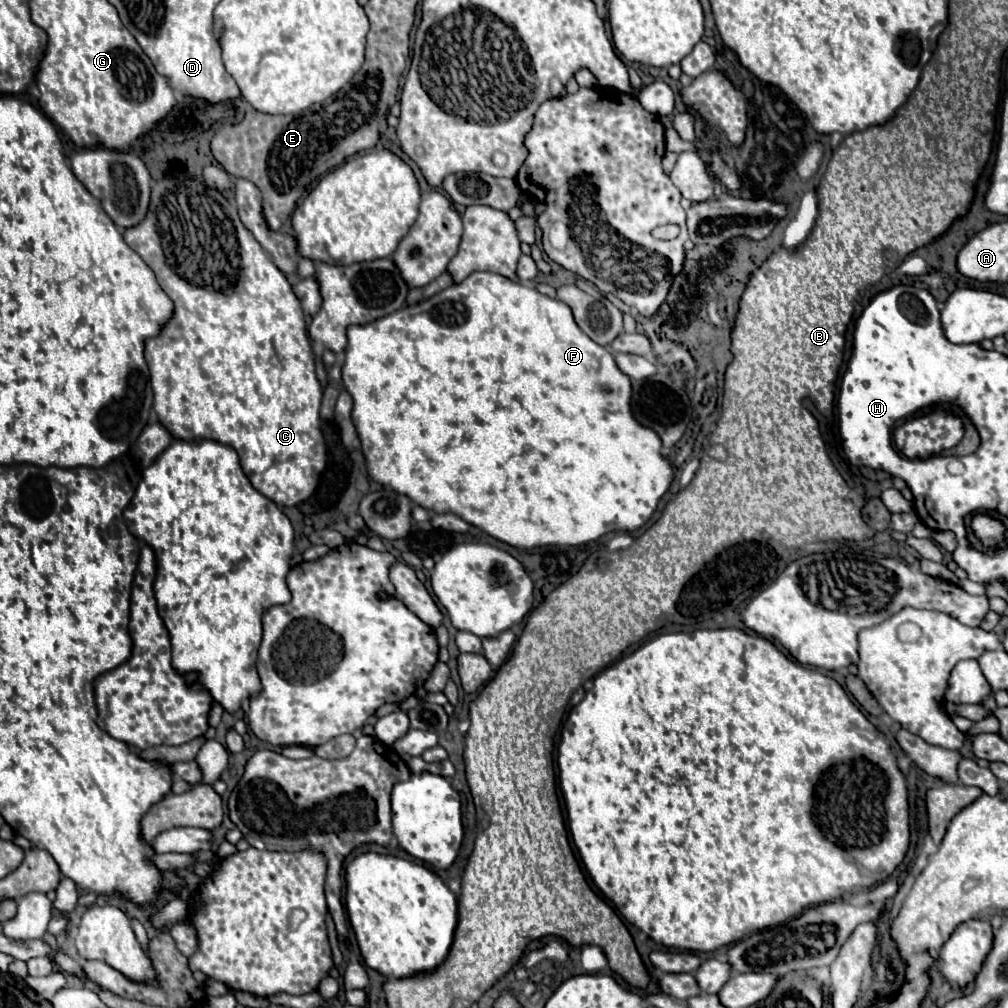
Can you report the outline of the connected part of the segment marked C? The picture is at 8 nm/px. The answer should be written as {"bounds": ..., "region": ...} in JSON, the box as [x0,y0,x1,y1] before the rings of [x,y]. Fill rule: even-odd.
{"bounds":[123,176,327,506],"region":[[[175,176],[169,178],[161,178],[161,180],[153,180],[151,184],[151,202],[149,202],[149,212],[147,216],[131,228],[125,228],[123,238],[125,242],[145,260],[145,264],[153,270],[153,274],[157,276],[159,286],[165,290],[165,294],[173,300],[173,316],[169,318],[169,322],[161,328],[161,332],[153,338],[145,340],[145,360],[151,372],[151,388],[153,388],[153,408],[159,416],[159,422],[175,436],[181,440],[217,440],[221,444],[233,446],[241,458],[241,466],[243,472],[247,474],[247,478],[251,480],[251,484],[265,494],[267,498],[271,498],[273,502],[277,502],[279,506],[295,506],[301,504],[303,500],[307,500],[319,480],[319,474],[325,468],[327,462],[327,450],[325,450],[325,440],[321,434],[321,418],[319,418],[319,406],[321,406],[321,384],[315,376],[315,356],[307,338],[307,330],[305,330],[305,316],[301,312],[301,304],[297,300],[297,296],[291,290],[289,280],[285,278],[285,274],[273,264],[273,260],[269,258],[269,254],[261,248],[261,244],[255,240],[255,236],[243,226],[243,222],[239,220],[237,208],[233,204],[229,204],[229,200],[215,188],[205,186],[199,178],[177,178],[171,180]]]}

